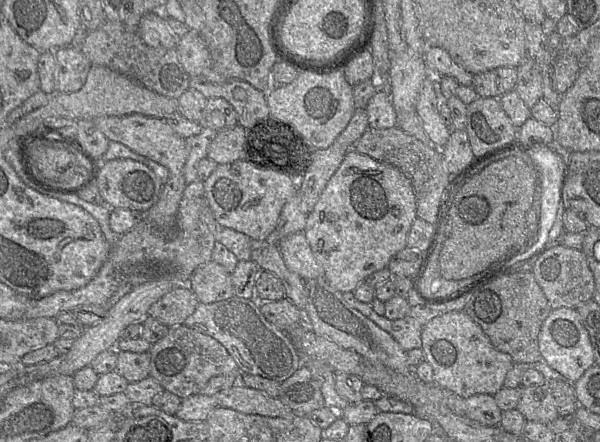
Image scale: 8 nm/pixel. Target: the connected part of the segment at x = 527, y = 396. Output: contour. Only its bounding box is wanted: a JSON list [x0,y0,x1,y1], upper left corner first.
[516,384,558,424]

